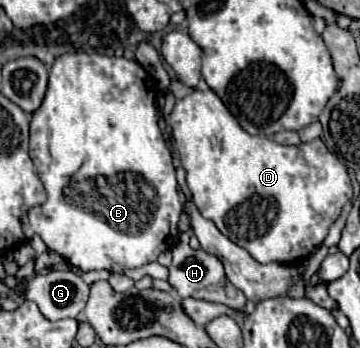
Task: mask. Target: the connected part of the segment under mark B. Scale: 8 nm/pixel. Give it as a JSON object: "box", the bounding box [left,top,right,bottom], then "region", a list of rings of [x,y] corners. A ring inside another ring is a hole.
{"box":[28,52,182,272],"region":[[[72,52],[72,54],[62,54],[54,60],[52,70],[50,70],[50,80],[48,80],[48,92],[42,102],[42,108],[34,112],[32,122],[30,122],[30,156],[34,160],[36,172],[48,192],[48,200],[42,206],[36,206],[28,212],[28,224],[30,228],[44,240],[48,250],[58,252],[64,256],[74,268],[88,272],[88,270],[110,270],[110,272],[122,272],[128,268],[140,268],[148,262],[154,262],[162,252],[170,250],[174,242],[178,240],[178,220],[182,214],[182,202],[178,196],[178,184],[176,184],[176,170],[172,166],[170,152],[164,144],[162,132],[158,128],[156,120],[156,82],[154,78],[134,60],[126,58],[116,58],[116,56],[104,56],[104,54],[86,54],[86,52]],[[146,182],[152,188],[152,198],[148,200],[140,192],[140,184]]]}

